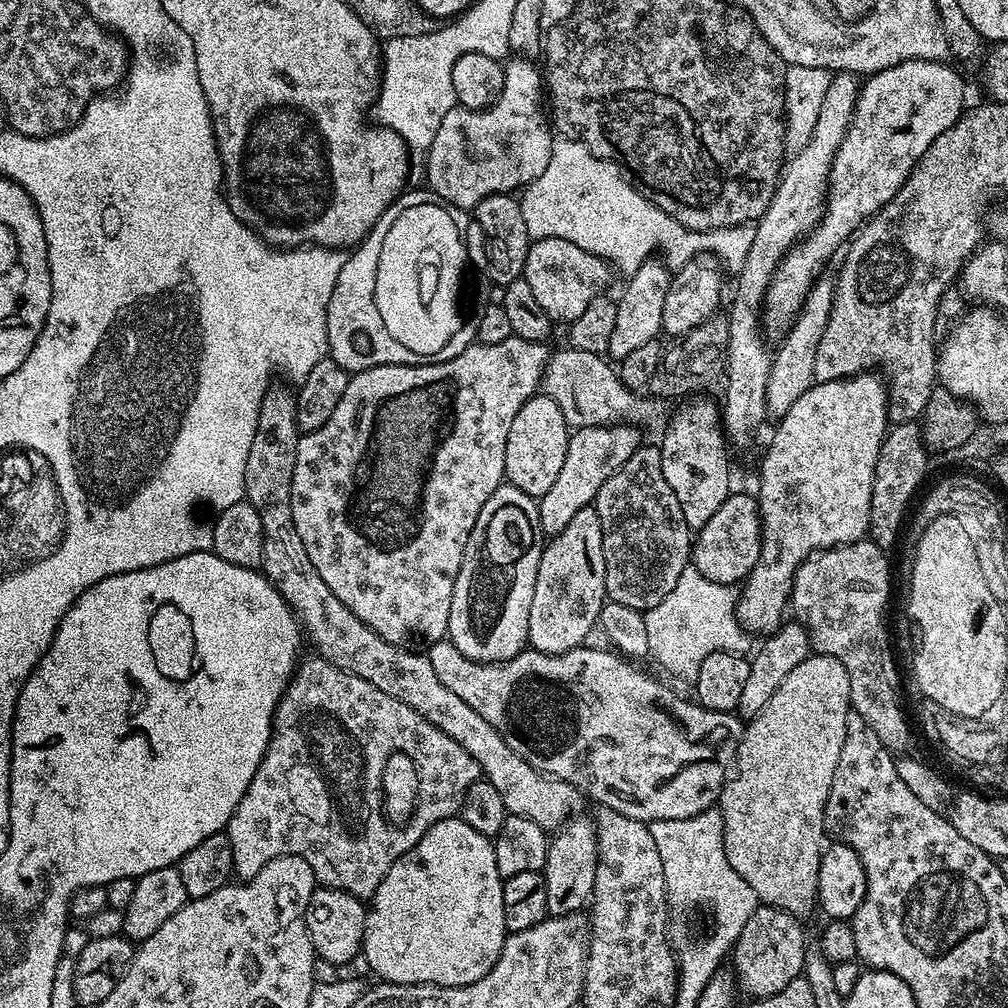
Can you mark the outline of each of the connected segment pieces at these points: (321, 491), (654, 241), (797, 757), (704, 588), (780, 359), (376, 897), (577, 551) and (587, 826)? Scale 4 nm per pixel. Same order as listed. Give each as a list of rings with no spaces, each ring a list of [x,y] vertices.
[[[512,335],[510,338],[506,338],[506,342],[498,342],[497,344],[473,342],[468,345],[466,350],[462,350],[462,354],[458,354],[446,362],[438,362],[437,364],[383,364],[382,366],[367,368],[366,371],[355,373],[349,379],[348,385],[346,386],[346,394],[342,394],[342,402],[338,402],[338,406],[334,410],[334,415],[326,421],[326,426],[322,426],[316,432],[305,432],[301,435],[296,457],[294,458],[294,478],[290,486],[290,502],[294,510],[294,526],[298,526],[298,538],[302,538],[302,546],[306,546],[306,554],[310,554],[310,562],[314,562],[314,570],[318,570],[318,574],[322,577],[322,582],[326,582],[326,586],[330,586],[330,590],[334,595],[359,620],[366,622],[366,626],[370,626],[378,635],[386,638],[386,642],[397,644],[399,648],[411,649],[413,646],[420,646],[416,644],[427,646],[447,637],[448,623],[450,622],[450,598],[454,594],[454,582],[458,578],[458,570],[462,566],[466,542],[474,530],[474,522],[478,522],[478,514],[482,514],[482,506],[486,506],[486,502],[492,497],[494,490],[500,487],[502,481],[505,479],[506,434],[510,434],[510,426],[514,423],[514,414],[518,414],[520,407],[530,397],[537,395],[538,389],[541,387],[544,378],[544,368],[548,364],[548,357],[550,355],[550,348],[547,348],[548,346],[547,343],[539,340],[527,340],[521,336]]]
[[[556,138],[552,142],[546,170],[542,170],[538,179],[523,189],[519,202],[526,230],[533,241],[551,238],[574,242],[574,246],[592,256],[607,260],[617,273],[638,271],[655,253],[652,252],[655,248],[664,251],[663,259],[672,270],[679,270],[684,264],[705,254],[716,257],[732,274],[744,269],[750,246],[756,237],[752,224],[695,232],[679,224],[674,217],[667,216],[639,190],[622,171],[621,165],[598,158],[579,138]]]
[[[809,654],[802,662],[798,662],[798,666],[794,666],[794,670],[790,670],[790,674],[786,674],[782,686],[778,686],[778,690],[774,690],[774,698],[770,698],[770,702],[766,702],[763,710],[747,721],[736,751],[734,771],[731,773],[728,783],[725,784],[724,791],[720,793],[718,807],[724,819],[724,849],[730,866],[734,866],[734,870],[738,870],[738,874],[742,874],[742,878],[746,878],[746,882],[750,882],[750,890],[754,890],[756,899],[761,905],[777,908],[797,918],[805,918],[804,916],[811,914],[812,908],[814,912],[817,907],[818,866],[820,865],[820,853],[826,847],[824,811],[830,794],[830,786],[834,782],[834,770],[838,770],[838,754],[842,754],[842,742],[846,742],[846,722],[851,706],[850,674],[846,670],[846,666],[842,666],[842,662],[838,662],[838,658]]]
[[[689,564],[684,568],[681,578],[675,583],[674,589],[654,608],[645,612],[646,640],[649,655],[655,659],[666,671],[672,675],[694,684],[698,672],[701,670],[702,661],[700,658],[708,654],[710,636],[724,636],[722,632],[730,632],[736,636],[736,628],[740,625],[736,618],[730,618],[730,596],[738,596],[733,585],[711,582],[705,575],[701,574],[695,565]]]
[[[821,274],[816,277],[816,283],[812,285],[808,296],[804,300],[804,307],[800,309],[787,329],[784,341],[780,344],[780,349],[775,349],[772,359],[772,370],[770,378],[766,384],[766,406],[768,407],[768,416],[779,418],[786,415],[790,406],[806,394],[814,383],[814,358],[818,358],[818,342],[830,322],[830,310],[834,306],[836,297],[835,279],[828,274]]]
[[[459,818],[443,820],[407,852],[382,878],[378,890],[372,896],[362,960],[372,967],[381,981],[390,984],[437,984],[438,986],[466,986],[478,982],[498,962],[506,929],[502,914],[502,890],[504,880],[498,874],[498,862],[494,862],[494,843],[489,837],[478,834]]]
[[[595,507],[578,510],[562,534],[551,537],[545,543],[544,552],[538,562],[538,578],[534,578],[534,602],[530,606],[530,626],[528,644],[533,649],[546,654],[562,654],[581,647],[584,640],[597,627],[600,611],[606,602],[604,583],[606,582],[606,558],[602,550],[602,522]]]
[[[580,815],[565,820],[548,842],[548,861],[543,870],[548,916],[581,911],[592,898],[596,873],[596,825],[589,817],[587,820]]]

